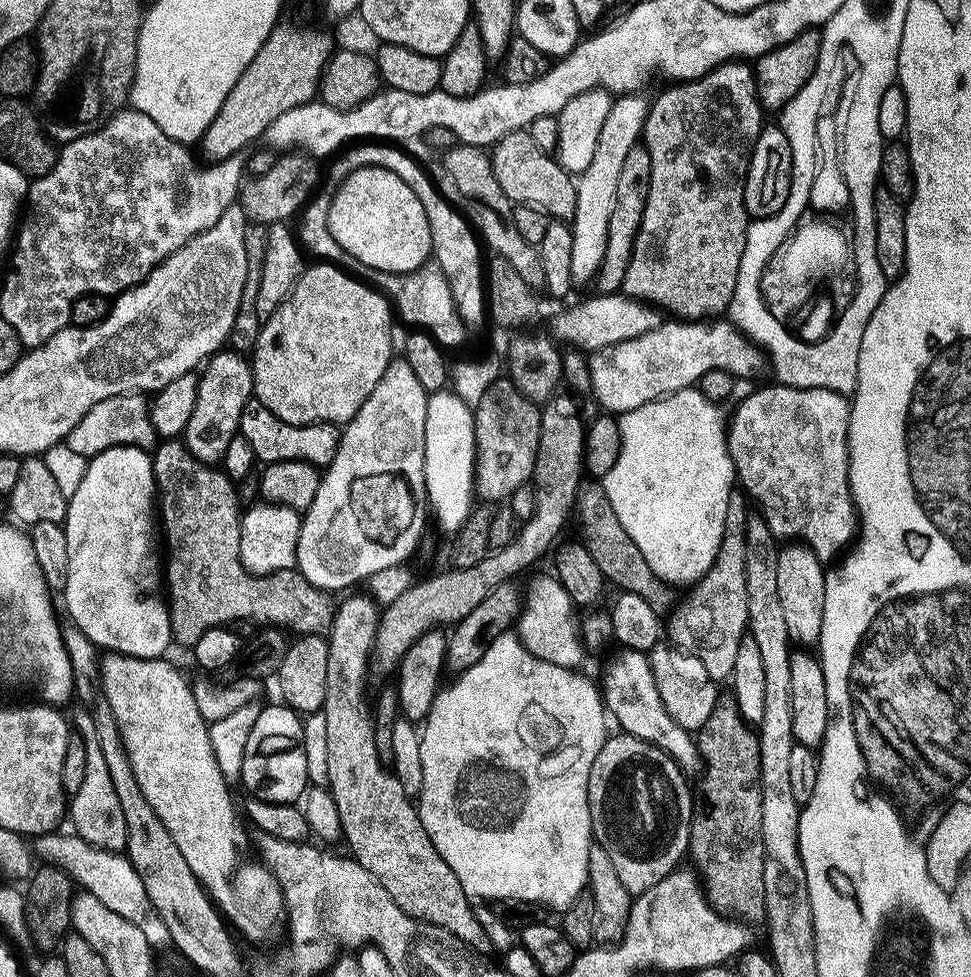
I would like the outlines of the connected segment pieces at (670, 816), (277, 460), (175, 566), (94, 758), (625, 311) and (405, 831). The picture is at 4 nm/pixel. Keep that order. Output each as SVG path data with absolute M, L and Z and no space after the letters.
M613 735L602 746L602 754L594 758L594 770L590 770L588 797L592 835L595 843L606 850L610 858L614 858L622 886L626 886L628 893L635 898L654 890L658 882L685 863L684 856L686 858L689 855L691 846L694 802L692 804L692 792L688 789L689 777L667 753L637 737L617 735Z
M253 402L242 414L240 423L240 436L253 448L257 461L271 466L280 464L283 460L306 460L320 470L327 469L336 456L340 447L341 429L335 424L313 424L307 428L295 428L282 422L270 409Z
M178 440L165 441L155 453L153 457L153 468L155 470L156 481L158 485L158 494L160 497L160 512L162 515L162 528L166 530L166 548L170 550L170 562L166 564L166 584L170 595L170 611L172 613L172 633L173 639L179 646L186 646L187 649L193 649L199 644L200 640L212 629L221 629L225 626L230 626L232 622L246 620L248 622L258 622L260 624L272 624L271 627L287 630L297 635L323 635L327 631L334 620L336 611L335 601L332 602L333 597L316 588L305 576L297 569L290 571L278 571L273 575L268 576L254 576L252 572L248 572L245 564L241 560L241 526L242 526L242 512L238 510L238 502L240 503L240 496L238 490L235 490L235 483L223 471L210 467L209 465L198 462L188 452L185 445Z
M95 734L84 736L86 750L89 751L89 762L86 767L86 778L80 791L70 800L70 824L74 827L75 835L81 836L88 844L107 852L123 853L128 842L126 815L118 800L113 779L110 778L106 757L102 752L102 744Z
M600 294L596 298L597 300L590 300L581 308L572 308L569 312L562 313L553 322L552 328L557 336L555 339L561 345L577 344L587 354L595 354L612 349L620 343L630 342L631 339L640 339L662 323L662 317L659 316L661 313L643 300L631 300L623 294Z
M336 640L336 646L330 646L334 652L329 652L328 658L328 675L325 679L327 682L326 702L324 703L323 714L326 718L326 736L330 745L330 774L328 775L327 787L330 789L334 802L337 803L338 814L341 816L341 830L343 839L347 842L351 859L356 860L366 870L370 870L370 874L374 874L374 878L378 878L378 882L382 882L382 887L386 889L386 894L390 894L390 898L394 898L394 902L398 902L398 906L407 916L419 920L425 924L431 924L434 928L444 928L450 934L454 934L462 941L467 948L481 954L488 954L493 951L490 938L487 937L486 930L483 929L477 909L472 909L473 901L466 894L466 890L462 886L462 882L458 882L458 874L454 874L454 870L450 870L450 866L446 866L446 862L442 858L442 854L438 854L438 850L434 846L434 842L430 842L430 838L426 834L426 830L420 821L420 814L417 805L414 803L413 797L406 794L406 790L402 786L402 782L396 777L395 772L378 754L378 742L376 741L376 728L373 713L370 714L370 708L366 700L366 678L370 675L370 668L364 665L364 656L362 654L352 654L348 650L348 646L340 646L340 640Z

